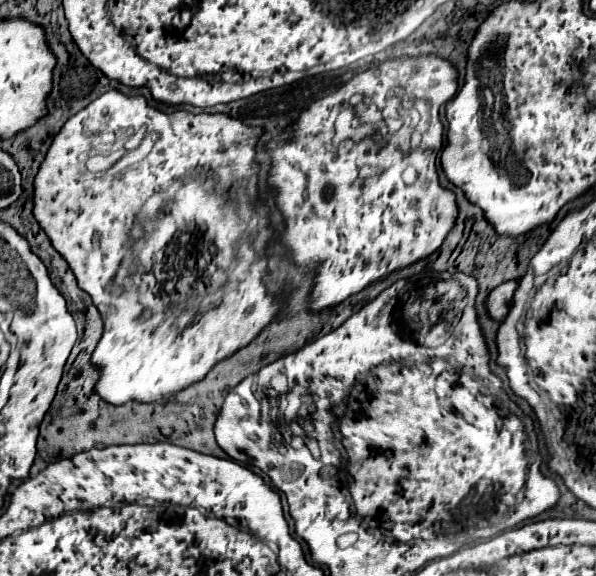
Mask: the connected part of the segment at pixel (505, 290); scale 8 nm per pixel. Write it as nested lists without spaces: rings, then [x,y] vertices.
[[[511,280],[511,282],[505,282],[505,284],[497,286],[497,290],[493,290],[489,294],[487,308],[489,308],[489,316],[493,320],[503,320],[509,314],[511,300],[513,300],[513,294],[515,294],[517,288],[519,288],[519,282]]]

